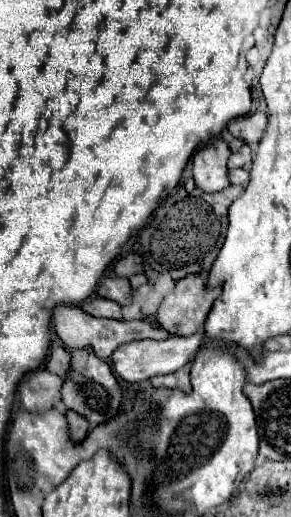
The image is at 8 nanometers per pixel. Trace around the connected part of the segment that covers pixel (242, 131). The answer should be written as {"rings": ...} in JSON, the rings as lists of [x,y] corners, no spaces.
{"rings":[[[252,112],[240,118],[234,118],[232,122],[228,122],[228,130],[232,132],[232,136],[242,138],[244,142],[258,142],[264,134],[266,128],[266,114],[264,112]]]}

